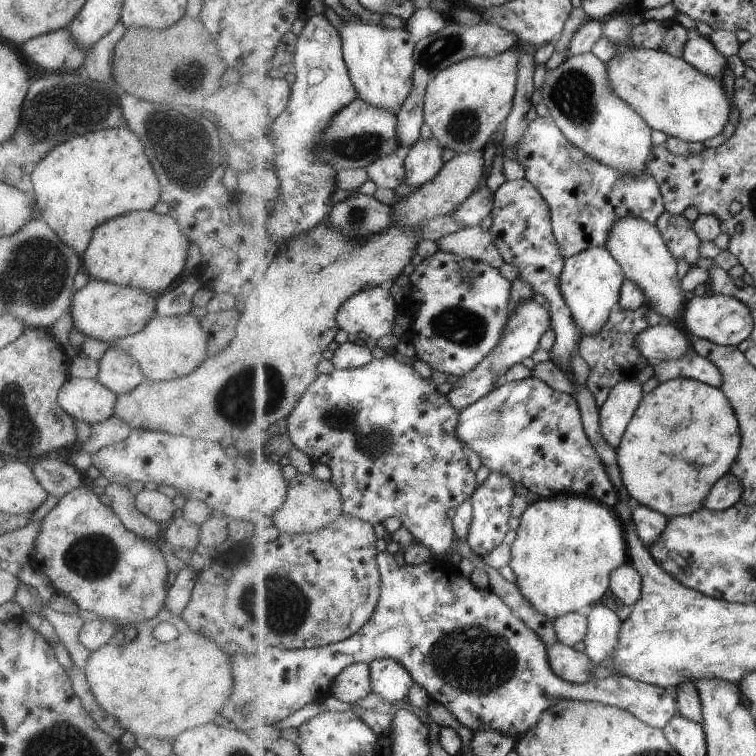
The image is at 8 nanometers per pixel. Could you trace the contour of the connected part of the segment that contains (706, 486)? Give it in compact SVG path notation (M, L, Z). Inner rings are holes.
M679 377L659 384L642 398L642 403L639 405L634 419L629 423L626 434L623 435L622 443L619 445L617 452L618 463L622 470L623 482L625 483L626 489L630 492L630 496L635 498L639 504L648 506L653 510L662 512L669 518L673 518L679 515L690 515L703 508L714 484L717 483L718 480L721 480L727 473L731 472L735 460L738 459L741 447L742 430L740 422L724 390L695 379Z

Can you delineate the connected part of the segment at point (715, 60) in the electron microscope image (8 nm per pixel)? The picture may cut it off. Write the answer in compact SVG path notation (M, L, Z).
M690 29L683 58L709 76L721 79L727 68L727 57L711 42L709 37L701 35L697 29Z

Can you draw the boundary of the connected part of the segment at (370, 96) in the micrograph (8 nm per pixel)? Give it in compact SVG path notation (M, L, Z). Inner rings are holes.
M357 17L351 18L348 22L342 21L342 28L339 32L342 36L344 57L351 80L354 80L354 85L358 90L358 97L366 100L369 105L391 111L397 115L414 87L414 74L417 68L414 61L414 50L417 42L412 34L406 27L400 29L385 28L381 25L361 22Z

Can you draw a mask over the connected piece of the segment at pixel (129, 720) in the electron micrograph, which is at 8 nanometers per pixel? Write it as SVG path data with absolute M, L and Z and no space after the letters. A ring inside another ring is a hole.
M164 606L153 618L117 626L115 634L103 646L88 651L83 673L99 708L115 718L121 730L143 738L172 740L184 730L211 723L221 712L233 686L229 655L212 640L195 634L183 619L171 614ZM159 622L176 626L179 631L177 638L167 642L155 639L151 632Z

